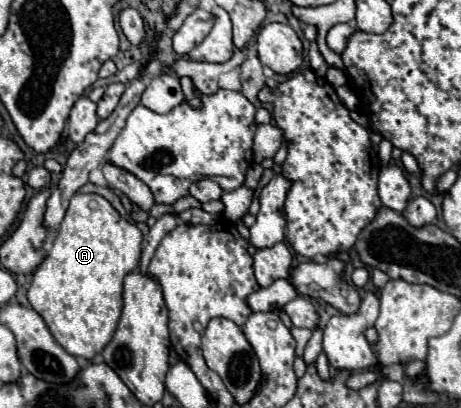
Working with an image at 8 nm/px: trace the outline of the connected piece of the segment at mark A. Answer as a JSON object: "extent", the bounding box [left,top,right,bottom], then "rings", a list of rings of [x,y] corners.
{"extent":[28,194,142,360],"rings":[[[74,194],[70,198],[70,208],[58,228],[48,256],[38,264],[32,284],[28,288],[30,306],[44,318],[54,340],[72,356],[84,356],[92,360],[110,342],[120,310],[122,310],[122,280],[128,272],[138,268],[142,252],[142,232],[136,224],[122,218],[112,204],[100,194]]]}

